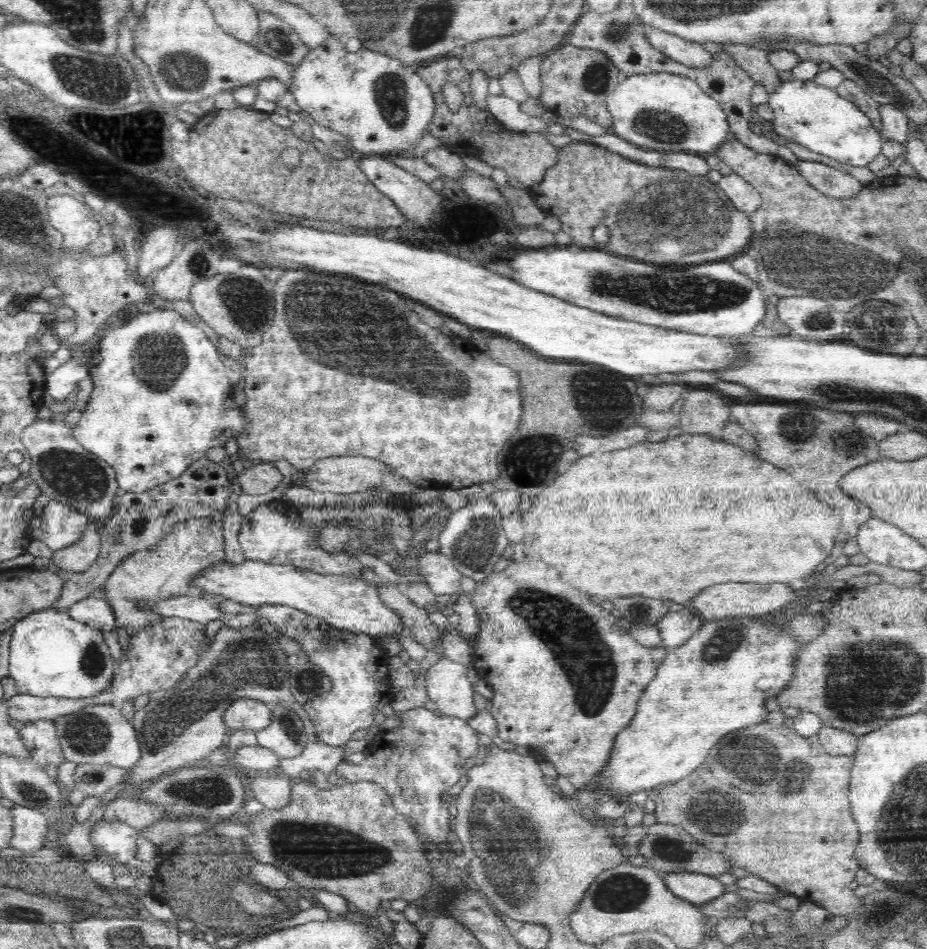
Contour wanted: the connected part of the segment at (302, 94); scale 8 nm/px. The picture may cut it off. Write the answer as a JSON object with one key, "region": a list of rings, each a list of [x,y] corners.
{"region":[[[336,35],[311,49],[299,62],[288,90],[301,110],[306,111],[316,123],[346,136],[351,146],[350,154],[358,157],[395,157],[412,151],[418,139],[429,130],[435,109],[433,92],[417,72],[408,70],[394,57],[382,56],[382,53],[367,48],[349,52],[344,47],[344,39]]]}

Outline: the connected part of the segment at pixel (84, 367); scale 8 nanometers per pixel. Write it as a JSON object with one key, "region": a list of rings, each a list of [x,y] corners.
{"region":[[[75,355],[70,362],[47,374],[45,392],[54,400],[62,402],[70,392],[76,390],[79,382],[89,372],[89,366],[89,363],[79,363]]]}

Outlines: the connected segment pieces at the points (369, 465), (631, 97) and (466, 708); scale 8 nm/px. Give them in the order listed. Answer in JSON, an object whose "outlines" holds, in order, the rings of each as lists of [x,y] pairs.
{"outlines":[[[[337,456],[316,460],[314,466],[303,474],[302,486],[318,492],[336,494],[360,492],[370,487],[384,487],[391,493],[416,493],[421,488],[404,478],[398,477],[383,462],[367,456]]],[[[670,73],[622,76],[621,82],[608,95],[607,109],[612,115],[614,134],[643,149],[658,152],[711,153],[730,138],[726,114],[721,105],[710,98],[691,78]]],[[[444,656],[433,665],[424,664],[422,680],[429,700],[438,705],[444,716],[468,720],[479,712],[474,705],[474,689],[468,680],[469,666],[459,664]]]]}

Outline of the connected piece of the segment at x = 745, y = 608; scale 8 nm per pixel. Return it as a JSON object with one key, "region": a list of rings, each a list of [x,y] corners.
{"region":[[[728,582],[728,584],[718,584],[718,586],[706,588],[698,596],[694,596],[694,600],[690,600],[690,604],[684,606],[697,612],[705,621],[742,615],[762,618],[762,614],[774,612],[774,610],[784,606],[784,604],[788,604],[794,598],[796,598],[796,590],[791,589],[789,583],[742,584],[742,582]]]}

